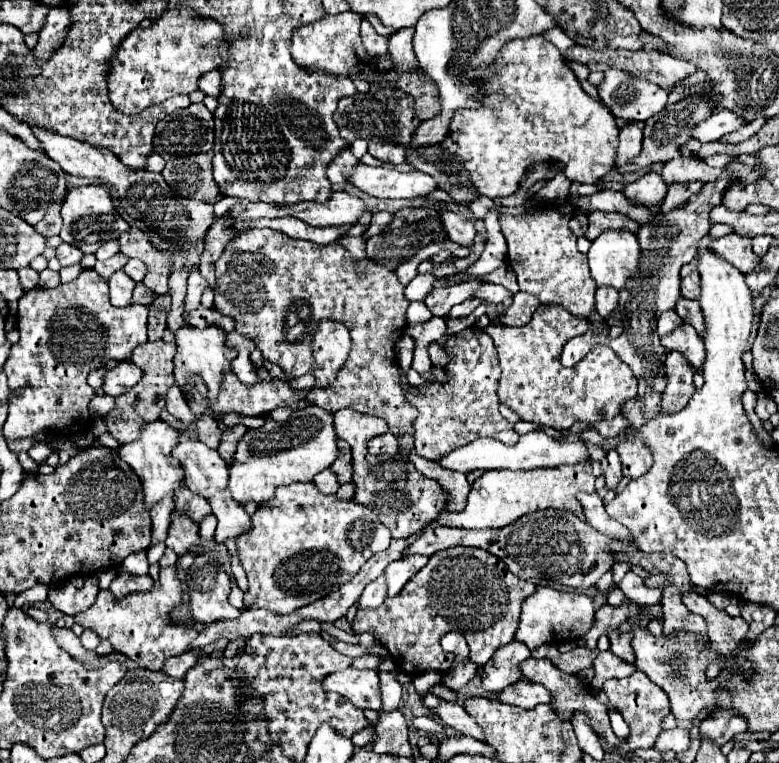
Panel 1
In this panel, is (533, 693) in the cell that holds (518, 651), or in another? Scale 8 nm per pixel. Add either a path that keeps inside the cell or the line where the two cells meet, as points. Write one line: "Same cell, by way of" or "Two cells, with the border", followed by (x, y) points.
Two cells, with the border (493, 697), (498, 691), (504, 690), (505, 688), (507, 688), (507, 686), (510, 686), (515, 682), (520, 682), (523, 680)

